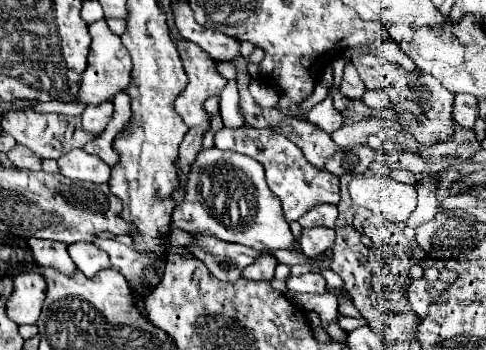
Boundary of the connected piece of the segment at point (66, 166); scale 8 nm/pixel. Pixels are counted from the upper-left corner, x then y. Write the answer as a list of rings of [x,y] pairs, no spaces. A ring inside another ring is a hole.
[[[72,149],[70,153],[62,155],[58,159],[60,173],[68,179],[78,181],[90,181],[90,183],[108,183],[110,179],[110,167],[98,157],[90,155],[84,149]]]

